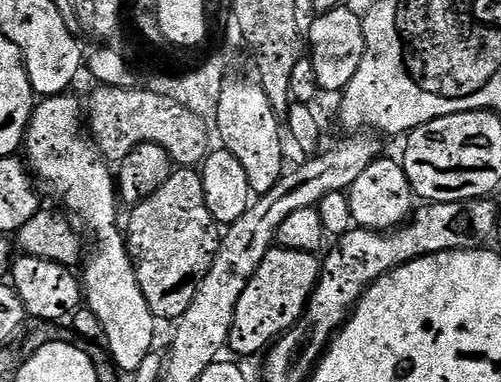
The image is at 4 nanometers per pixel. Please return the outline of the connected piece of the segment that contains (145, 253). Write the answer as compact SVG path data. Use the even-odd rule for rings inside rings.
M196 169L173 170L158 193L135 204L131 211L128 227L126 223L126 246L142 297L146 297L146 305L150 305L152 316L158 321L179 321L186 309L190 309L198 285L206 273L210 273L222 236L206 205L201 172Z

